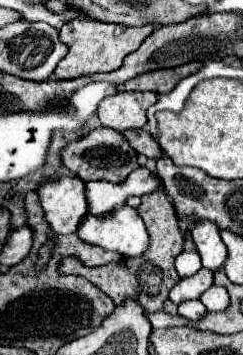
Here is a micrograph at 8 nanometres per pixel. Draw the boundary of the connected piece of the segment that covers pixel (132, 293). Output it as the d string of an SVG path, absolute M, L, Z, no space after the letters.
M158 187L156 191L142 197L142 205L138 207L138 213L144 219L144 225L150 235L150 247L146 255L138 259L124 259L122 263L112 263L104 267L86 267L84 263L74 263L74 257L68 257L60 261L58 271L66 275L80 275L88 279L92 285L102 289L116 305L124 305L126 299L134 299L144 307L146 313L154 313L154 311L164 309L164 301L168 299L170 289L180 281L174 269L174 259L184 251L182 231L180 231L176 211L172 203L168 201L164 187Z

